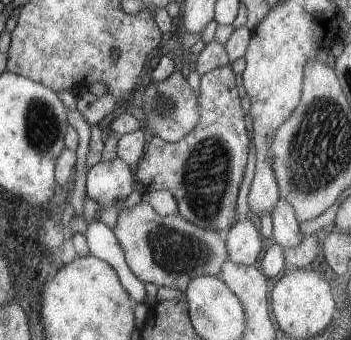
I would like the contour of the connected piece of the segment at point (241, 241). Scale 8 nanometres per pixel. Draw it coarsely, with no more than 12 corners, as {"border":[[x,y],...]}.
{"border":[[241,218],[222,236],[227,260],[251,265],[262,250],[258,226]]}

